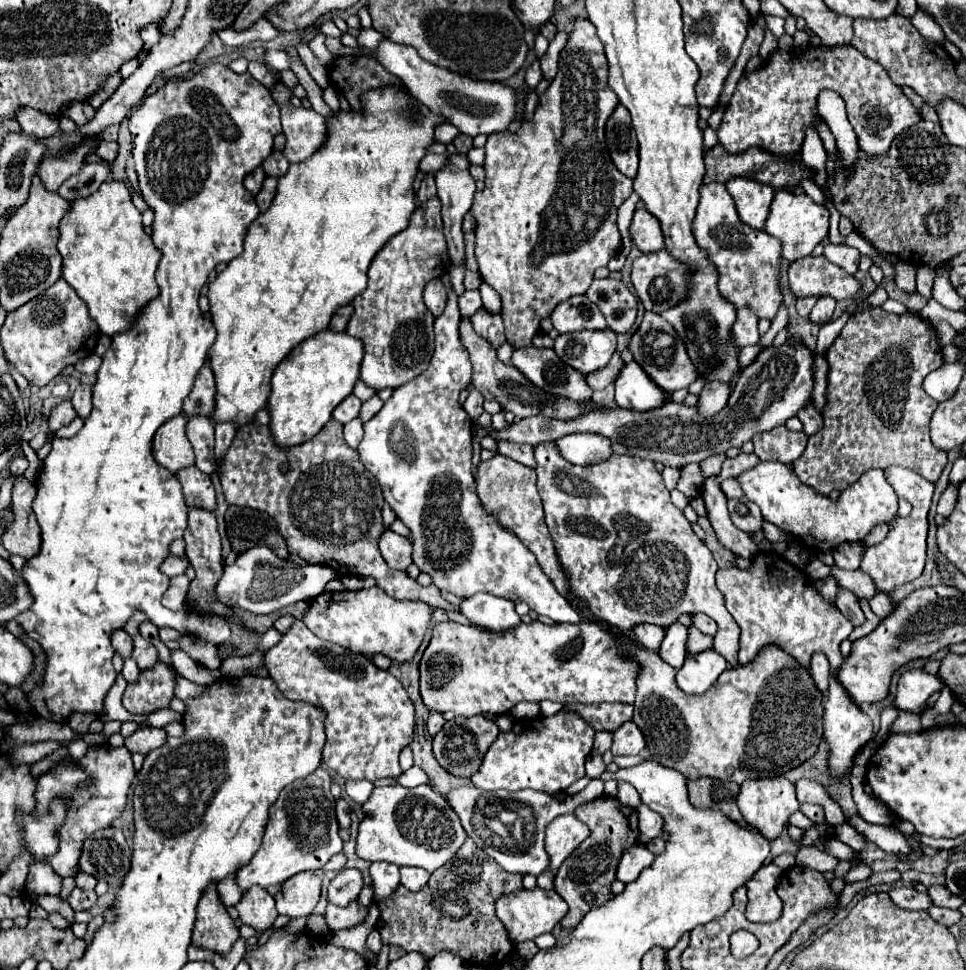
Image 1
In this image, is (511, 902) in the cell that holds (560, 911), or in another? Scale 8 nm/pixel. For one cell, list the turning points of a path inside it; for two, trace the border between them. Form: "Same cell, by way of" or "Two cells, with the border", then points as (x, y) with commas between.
Same cell, by way of (542, 911)

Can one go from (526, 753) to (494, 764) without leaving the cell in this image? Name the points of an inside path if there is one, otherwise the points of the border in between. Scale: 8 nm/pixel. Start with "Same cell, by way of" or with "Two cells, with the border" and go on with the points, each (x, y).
Same cell, by way of (494, 765)

